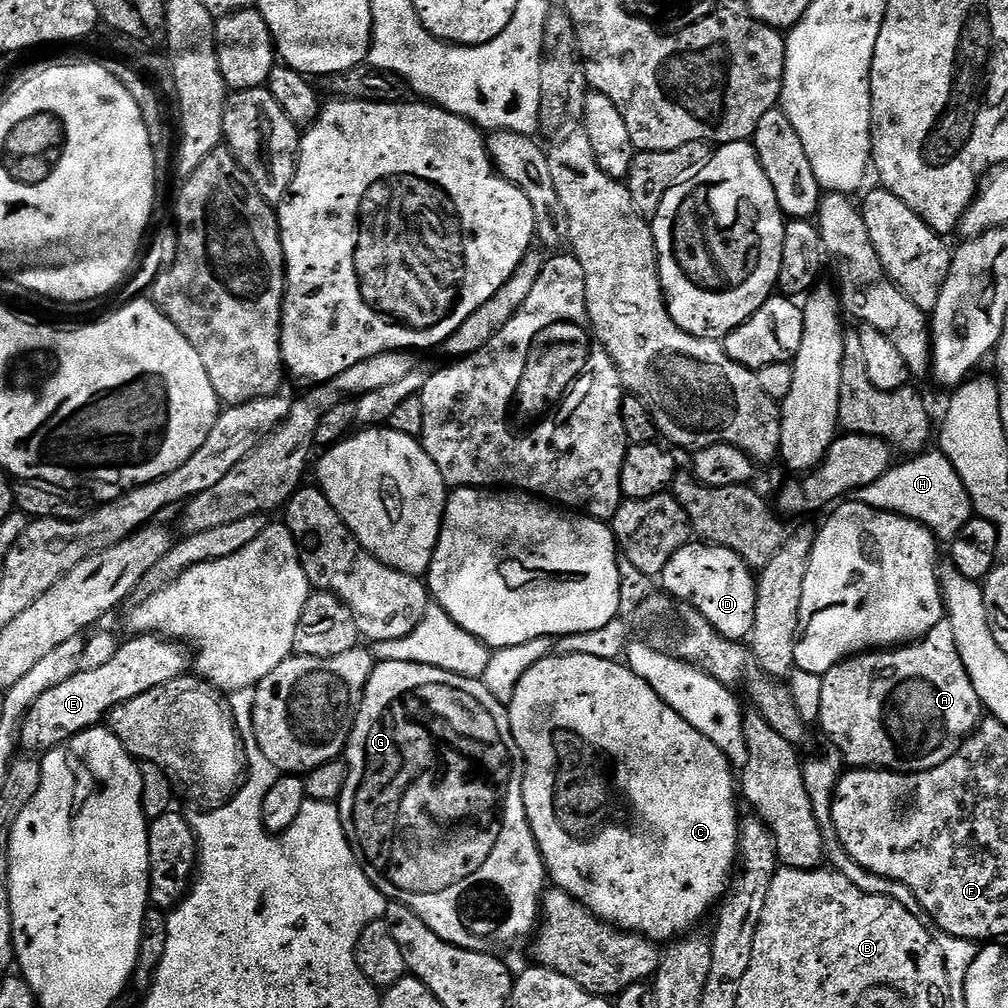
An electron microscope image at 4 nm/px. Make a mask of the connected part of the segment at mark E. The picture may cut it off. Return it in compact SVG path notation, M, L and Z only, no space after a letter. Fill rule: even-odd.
M136 634L128 639L132 640L124 640L105 665L77 670L66 682L58 682L58 686L34 701L24 718L19 743L39 750L54 748L79 732L97 727L116 705L138 698L138 694L146 694L154 686L177 680L189 671L189 657L184 657L185 649L177 641L155 634Z

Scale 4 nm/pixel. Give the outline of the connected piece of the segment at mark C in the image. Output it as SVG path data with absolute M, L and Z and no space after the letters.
M572 653L569 656L551 654L522 674L513 700L506 706L510 730L514 734L524 773L524 805L526 818L532 827L538 850L551 883L581 901L600 920L627 932L643 933L655 942L675 941L692 928L708 911L723 901L734 880L740 850L742 816L736 813L738 780L724 752L706 738L682 714L675 712L645 680L638 678L627 663L619 659L591 657L590 654Z

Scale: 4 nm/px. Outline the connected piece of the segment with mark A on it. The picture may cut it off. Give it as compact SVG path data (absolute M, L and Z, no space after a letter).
M945 618L938 626L934 626L934 630L927 632L923 640L915 641L907 646L897 647L895 650L872 650L867 654L853 656L849 659L843 660L840 664L835 664L833 668L822 678L822 706L820 707L820 719L818 724L819 727L824 727L825 734L828 735L834 743L836 743L833 744L835 751L840 753L845 765L851 766L852 768L887 768L889 772L929 772L930 770L934 770L938 766L942 766L946 763L947 760L949 760L949 758L951 758L952 755L954 755L954 753L956 753L956 751L960 748L960 745L963 744L964 741L967 740L968 737L980 727L982 723L982 715L980 716L980 712L982 714L982 705L980 699L978 698L978 694L974 690L974 682L970 682L970 674L966 672L966 666L962 664L962 658L958 652L958 646L956 645L954 638L954 630L950 626L950 622Z

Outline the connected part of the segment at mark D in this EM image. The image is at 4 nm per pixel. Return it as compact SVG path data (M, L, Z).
M689 542L675 552L670 562L666 562L658 580L664 583L663 591L667 595L694 606L718 634L741 642L751 637L757 577L734 550L707 542Z

